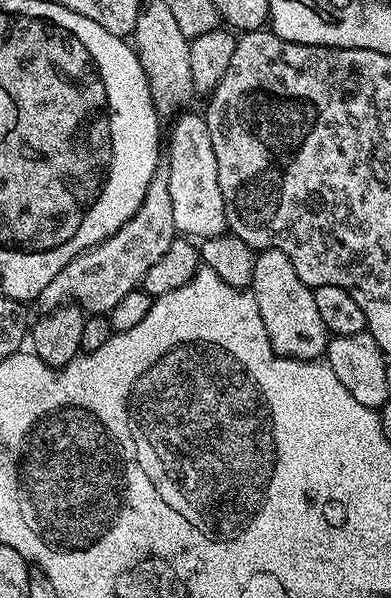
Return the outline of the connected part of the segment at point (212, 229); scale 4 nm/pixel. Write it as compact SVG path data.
M187 109L174 123L171 148L165 151L169 197L173 204L173 225L180 236L195 241L215 238L227 231L227 218L225 197L221 197L221 185L217 182L217 157L213 154L213 141L209 141L207 120L202 114L194 115L191 109Z

